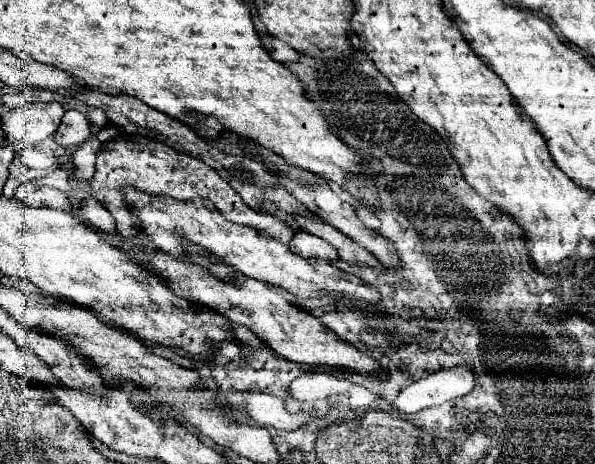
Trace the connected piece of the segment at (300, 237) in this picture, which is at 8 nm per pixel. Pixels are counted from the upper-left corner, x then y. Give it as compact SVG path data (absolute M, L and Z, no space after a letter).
M296 231L294 233L290 249L294 253L302 255L302 257L322 257L322 259L336 259L338 257L336 249L328 241L324 241L320 237L314 237L306 231Z

